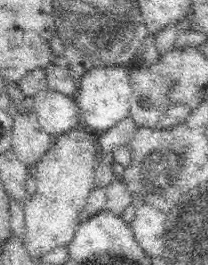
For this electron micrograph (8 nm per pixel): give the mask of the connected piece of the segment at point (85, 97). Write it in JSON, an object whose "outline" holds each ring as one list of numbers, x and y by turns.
{"outline":[[117,65,93,68,79,79,79,89,75,94,80,109,80,121,90,131,105,131,123,121,130,112,130,95,132,87,129,79,129,66]]}

